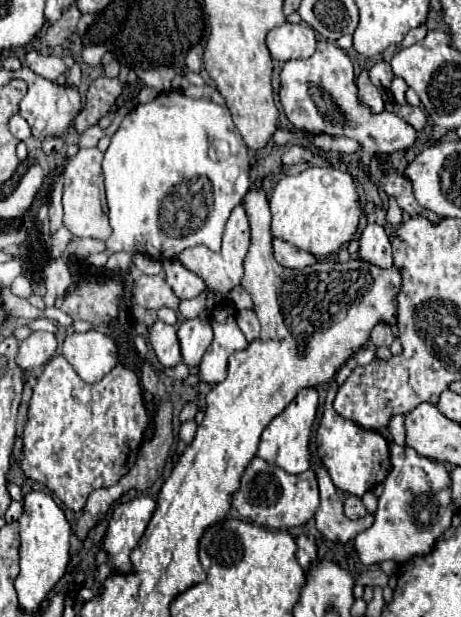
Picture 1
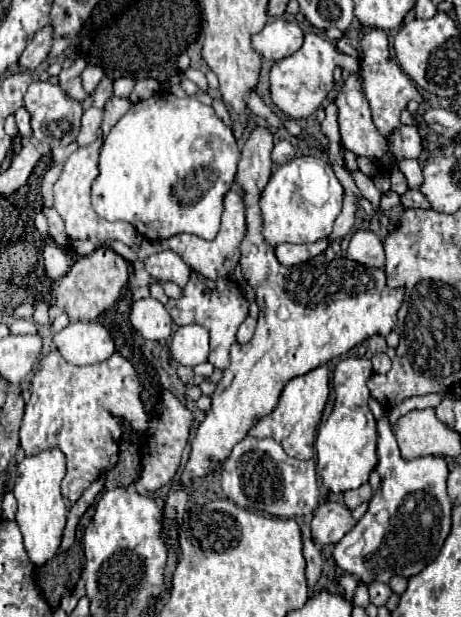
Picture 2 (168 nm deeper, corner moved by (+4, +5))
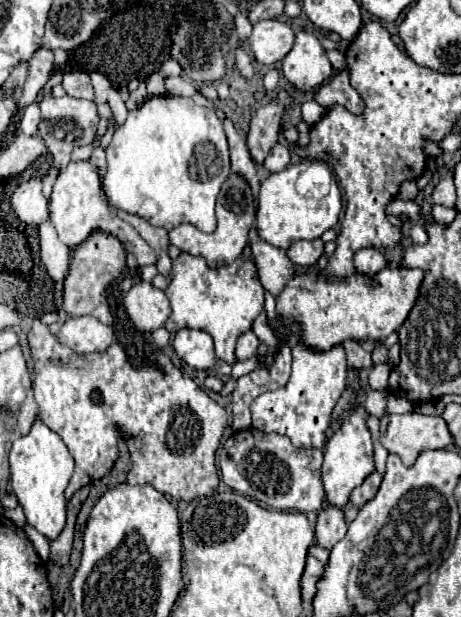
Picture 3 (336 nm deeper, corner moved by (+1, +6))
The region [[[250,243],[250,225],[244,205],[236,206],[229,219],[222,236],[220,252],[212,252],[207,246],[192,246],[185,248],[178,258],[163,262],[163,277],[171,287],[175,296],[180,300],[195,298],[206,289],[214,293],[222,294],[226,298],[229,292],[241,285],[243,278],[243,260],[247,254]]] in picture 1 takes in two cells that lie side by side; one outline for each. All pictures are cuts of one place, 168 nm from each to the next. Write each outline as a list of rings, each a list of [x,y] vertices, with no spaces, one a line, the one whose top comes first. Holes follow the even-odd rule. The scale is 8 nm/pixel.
[[[244,205],[236,206],[229,219],[227,219],[226,228],[222,236],[222,247],[220,252],[212,252],[207,246],[192,246],[185,248],[178,255],[178,259],[185,268],[197,274],[207,285],[207,289],[214,293],[222,294],[226,298],[229,292],[241,285],[243,278],[243,260],[247,254],[250,243],[250,225]]]
[[[178,258],[163,262],[163,277],[180,300],[195,298],[207,289],[197,274],[185,268]]]

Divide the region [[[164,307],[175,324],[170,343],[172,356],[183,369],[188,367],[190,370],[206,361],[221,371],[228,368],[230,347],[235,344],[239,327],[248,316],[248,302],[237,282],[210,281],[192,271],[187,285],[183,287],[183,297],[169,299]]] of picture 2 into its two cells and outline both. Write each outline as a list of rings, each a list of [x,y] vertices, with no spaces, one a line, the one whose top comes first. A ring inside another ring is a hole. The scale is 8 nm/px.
[[[192,271],[187,285],[183,287],[183,297],[169,299],[164,307],[167,308],[175,326],[195,323],[205,327],[210,336],[208,362],[221,371],[228,368],[230,347],[235,344],[239,327],[248,316],[248,302],[237,282],[230,280],[210,281],[196,271]]]
[[[195,323],[175,326],[170,349],[172,356],[181,367],[187,370],[208,361],[210,336],[205,327]]]

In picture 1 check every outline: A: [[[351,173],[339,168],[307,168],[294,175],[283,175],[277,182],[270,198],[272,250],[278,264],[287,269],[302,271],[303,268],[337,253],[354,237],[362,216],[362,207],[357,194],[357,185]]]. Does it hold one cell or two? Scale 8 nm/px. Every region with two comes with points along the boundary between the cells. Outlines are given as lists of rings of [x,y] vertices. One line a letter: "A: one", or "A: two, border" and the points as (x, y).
A: two, border (273, 237), (293, 243), (320, 258)

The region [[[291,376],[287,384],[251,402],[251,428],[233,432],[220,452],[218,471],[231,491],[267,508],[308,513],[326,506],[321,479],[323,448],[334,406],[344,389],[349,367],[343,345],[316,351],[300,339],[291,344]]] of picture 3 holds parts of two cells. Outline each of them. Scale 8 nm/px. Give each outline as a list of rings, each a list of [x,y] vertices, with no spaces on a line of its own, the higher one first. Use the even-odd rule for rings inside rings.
[[[300,339],[291,344],[291,376],[287,384],[266,392],[251,402],[251,427],[265,433],[279,433],[290,438],[297,448],[323,449],[331,423],[334,406],[344,389],[349,367],[343,345],[316,351]]]
[[[251,427],[233,432],[220,452],[218,471],[231,491],[247,496],[267,508],[308,513],[326,506],[321,479],[323,449],[297,448],[288,436],[265,433]]]

